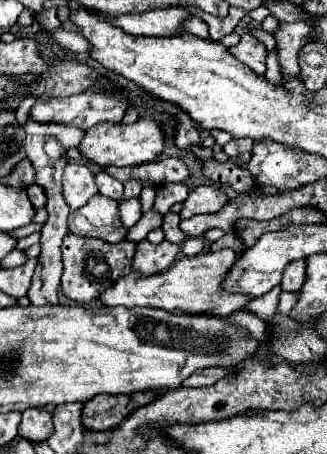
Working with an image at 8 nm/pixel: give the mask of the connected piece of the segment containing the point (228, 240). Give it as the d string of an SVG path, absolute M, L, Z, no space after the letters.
M226 233L224 237L220 237L218 241L214 241L212 245L210 245L210 251L220 251L220 249L224 249L224 247L230 247L234 253L242 253L246 247L244 247L244 243L242 243L242 239L236 235L236 233Z

